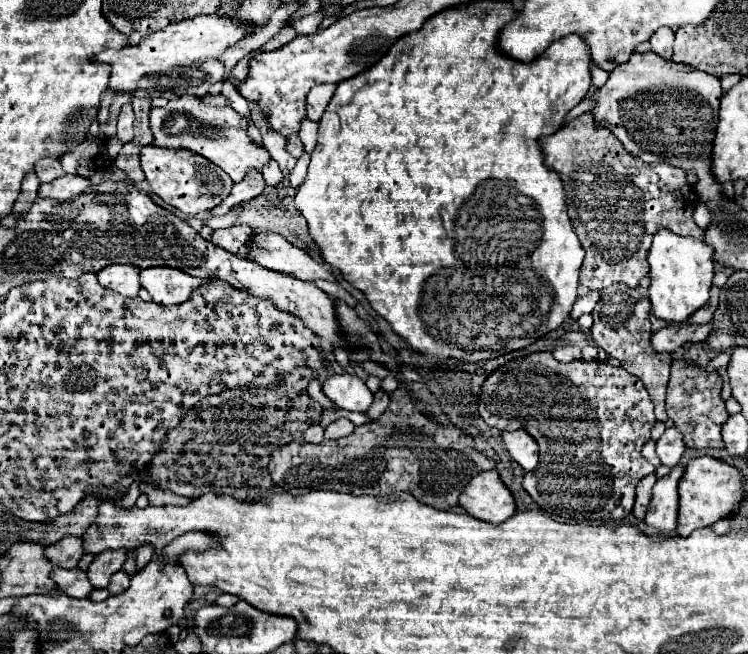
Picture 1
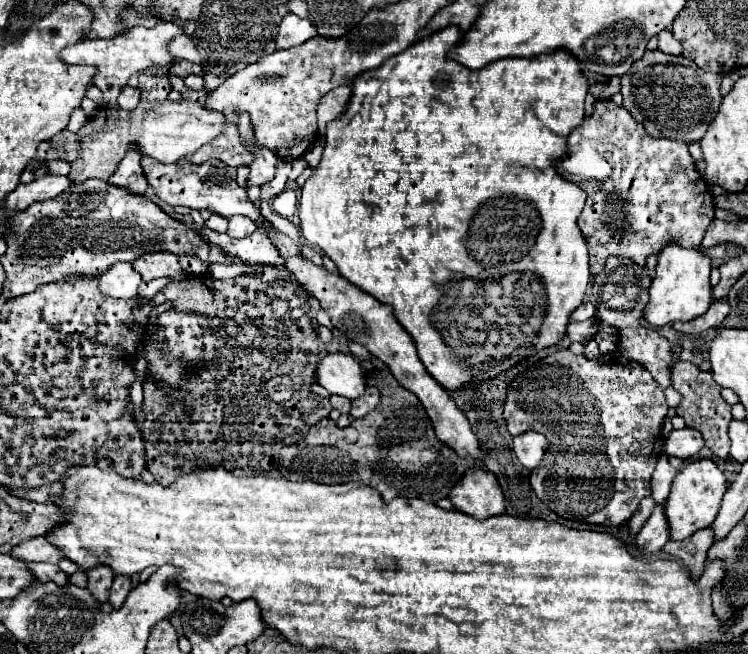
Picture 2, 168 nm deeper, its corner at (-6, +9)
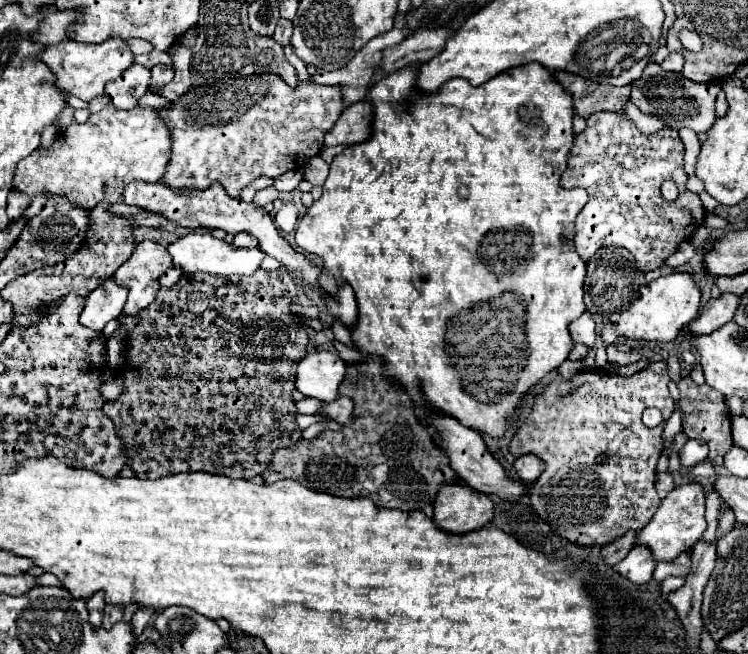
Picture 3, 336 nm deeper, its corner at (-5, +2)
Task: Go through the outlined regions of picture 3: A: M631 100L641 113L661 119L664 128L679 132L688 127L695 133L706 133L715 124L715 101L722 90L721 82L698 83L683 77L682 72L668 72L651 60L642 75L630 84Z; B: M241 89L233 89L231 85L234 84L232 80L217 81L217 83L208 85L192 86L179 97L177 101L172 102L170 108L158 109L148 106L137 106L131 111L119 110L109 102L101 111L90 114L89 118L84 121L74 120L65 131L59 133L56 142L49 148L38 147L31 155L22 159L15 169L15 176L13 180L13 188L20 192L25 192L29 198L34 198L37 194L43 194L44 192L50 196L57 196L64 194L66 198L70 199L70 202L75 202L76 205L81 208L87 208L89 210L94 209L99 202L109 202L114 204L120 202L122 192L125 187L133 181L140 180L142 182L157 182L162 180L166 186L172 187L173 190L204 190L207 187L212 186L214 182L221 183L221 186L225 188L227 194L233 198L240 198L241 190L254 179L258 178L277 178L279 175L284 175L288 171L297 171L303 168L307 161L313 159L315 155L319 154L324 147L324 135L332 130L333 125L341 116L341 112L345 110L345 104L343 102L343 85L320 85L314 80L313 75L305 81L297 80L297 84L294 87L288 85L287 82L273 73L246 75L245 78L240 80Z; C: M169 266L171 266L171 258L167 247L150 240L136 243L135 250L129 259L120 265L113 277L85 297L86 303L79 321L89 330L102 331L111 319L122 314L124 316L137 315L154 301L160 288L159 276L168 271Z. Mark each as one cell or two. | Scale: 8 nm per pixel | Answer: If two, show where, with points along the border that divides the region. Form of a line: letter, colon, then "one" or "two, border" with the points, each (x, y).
A: one
B: two, border (160, 109), (159, 114), (168, 125), (171, 135), (169, 159), (162, 179)
C: two, border (112, 277), (116, 282), (128, 288), (128, 295), (122, 309), (123, 314)

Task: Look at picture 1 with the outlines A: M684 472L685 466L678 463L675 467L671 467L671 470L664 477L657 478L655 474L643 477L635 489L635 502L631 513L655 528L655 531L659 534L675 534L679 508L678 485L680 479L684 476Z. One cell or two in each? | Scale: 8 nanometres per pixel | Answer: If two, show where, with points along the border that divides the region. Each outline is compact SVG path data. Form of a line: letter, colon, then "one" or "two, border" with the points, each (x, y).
A: two, border (657, 478), (651, 489), (649, 504), (643, 518)

